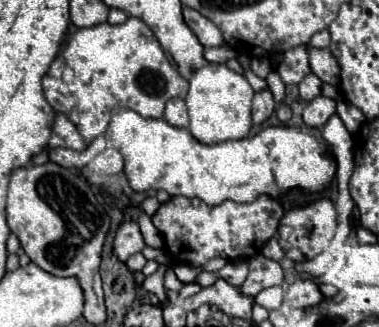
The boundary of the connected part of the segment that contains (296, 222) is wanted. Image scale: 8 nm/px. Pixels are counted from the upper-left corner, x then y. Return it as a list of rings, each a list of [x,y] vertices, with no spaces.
[[[327,198],[313,200],[311,204],[303,206],[303,208],[291,208],[283,216],[279,230],[277,230],[277,240],[287,258],[291,258],[293,262],[307,262],[307,260],[315,258],[317,254],[321,254],[329,246],[329,242],[335,236],[335,228],[337,228],[335,204]]]

